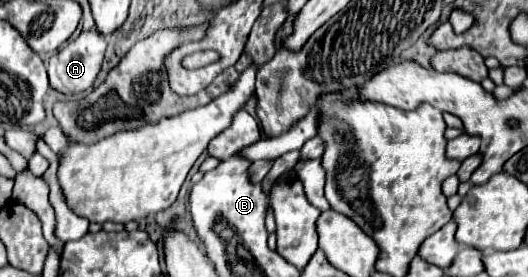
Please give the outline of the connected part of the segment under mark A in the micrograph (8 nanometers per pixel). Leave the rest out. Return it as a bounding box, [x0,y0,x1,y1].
[47,30,107,94]

